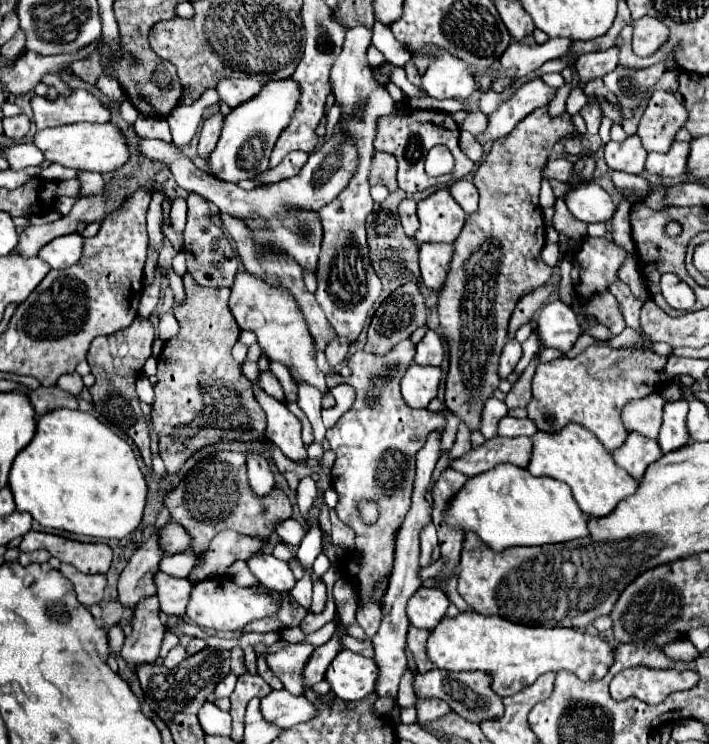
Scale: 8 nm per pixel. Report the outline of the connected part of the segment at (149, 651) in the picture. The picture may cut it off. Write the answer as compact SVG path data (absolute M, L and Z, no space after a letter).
M156 596L144 598L132 616L132 634L124 640L120 650L122 658L130 664L154 662L159 657L162 636L166 626L158 618L160 604Z

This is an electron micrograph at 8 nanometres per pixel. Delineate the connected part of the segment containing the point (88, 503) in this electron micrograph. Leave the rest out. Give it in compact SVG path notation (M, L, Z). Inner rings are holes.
M60 408L38 418L34 440L16 456L16 462L12 464L10 488L16 500L16 510L30 512L30 516L42 526L104 540L122 540L138 528L148 490L130 444L92 414L68 408Z

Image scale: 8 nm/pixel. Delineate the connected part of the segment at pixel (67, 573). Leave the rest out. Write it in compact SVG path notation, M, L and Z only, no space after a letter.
M60 564L58 570L64 578L72 580L74 590L78 594L78 600L84 606L100 604L100 600L104 596L104 586L106 586L106 576L104 574L82 574L76 568L72 568L70 564Z

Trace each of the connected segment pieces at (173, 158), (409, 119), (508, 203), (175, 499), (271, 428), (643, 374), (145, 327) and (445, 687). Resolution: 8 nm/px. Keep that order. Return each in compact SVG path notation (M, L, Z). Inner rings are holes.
M340 122L334 126L332 136L328 138L326 144L322 144L322 148L318 148L314 154L310 154L306 166L302 168L300 176L282 180L278 184L268 184L266 188L254 188L250 192L238 188L236 184L226 184L214 176L208 176L206 172L198 170L190 158L182 156L180 150L170 142L162 142L162 140L140 140L140 150L158 162L166 162L170 166L170 170L174 172L174 180L180 188L188 190L188 192L196 192L200 196L204 196L206 200L214 202L222 214L230 214L230 216L262 216L262 218L274 218L284 214L286 210L292 208L302 208L302 210L320 210L322 206L326 206L328 202L332 202L342 190L344 186L348 186L348 180L356 174L356 144L352 144L352 140L348 140L348 136L344 136L344 132L340 132Z
M396 104L396 116L390 118L380 118L378 122L378 136L376 136L376 150L380 152L388 152L398 160L398 186L408 192L414 194L418 190L426 190L430 186L444 186L450 182L456 182L464 176L468 176L474 170L474 162L462 154L460 146L458 146L458 138L460 138L460 128L458 124L450 118L450 114L444 112L432 112L432 110L406 110L400 104ZM432 146L448 146L448 150L454 156L454 168L452 172L438 176L438 178L430 178L424 172L424 160L426 154Z
M548 106L538 108L536 112L528 114L508 136L492 144L492 150L474 174L474 186L480 192L480 208L466 218L466 224L458 240L454 242L452 268L438 298L440 326L450 346L450 370L446 380L444 404L454 416L468 424L472 432L480 430L484 402L494 396L494 390L500 384L498 360L502 346L506 344L506 328L516 302L524 294L548 284L552 278L552 268L546 266L540 258L542 246L546 242L546 226L538 204L538 192L542 182L540 164L546 164L552 146L558 140L568 138L570 134L574 134L574 126L570 122L568 112L562 112L560 116L552 118L548 114Z
M218 450L216 454L200 460L184 480L166 494L164 504L168 506L172 520L182 524L192 536L192 550L196 554L206 552L210 540L222 530L268 538L274 532L276 522L292 516L292 504L280 488L274 486L266 498L256 496L252 488L248 488L244 454L230 450Z
M254 384L256 400L264 408L268 416L268 426L266 426L266 438L282 450L282 454L294 462L306 460L306 448L302 442L302 424L300 420L278 400L268 396L262 388Z
M608 340L594 342L576 358L556 358L538 364L532 380L532 400L526 406L528 418L538 430L548 434L560 432L566 424L576 422L598 436L608 452L620 448L628 436L620 414L630 400L640 400L652 392L660 392L666 378L662 376L666 358L658 356L650 346L640 348L612 348ZM590 366L590 374L588 374Z
M136 318L130 328L112 334L100 336L90 344L88 364L96 378L94 386L90 388L94 408L116 428L126 432L134 444L138 446L142 460L150 464L150 436L148 436L148 422L140 410L140 400L136 396L134 384L138 376L142 376L144 362L152 356L152 342L154 342L154 326L146 318Z
M434 668L426 674L414 676L414 690L418 696L444 700L452 712L474 724L482 724L484 720L498 720L498 716L504 714L502 698L492 692L492 680L488 680L488 674L484 672L450 672Z

